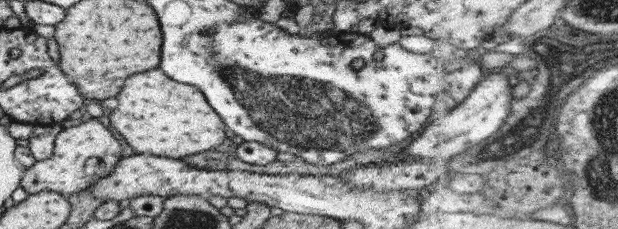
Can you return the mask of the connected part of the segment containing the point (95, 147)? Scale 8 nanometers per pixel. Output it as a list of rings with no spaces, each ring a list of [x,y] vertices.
[[[91,118],[77,127],[63,128],[54,141],[53,153],[47,159],[36,161],[26,168],[19,185],[31,194],[49,190],[67,196],[85,190],[113,171],[115,164],[122,158],[121,150],[121,144],[111,131],[97,118]]]

